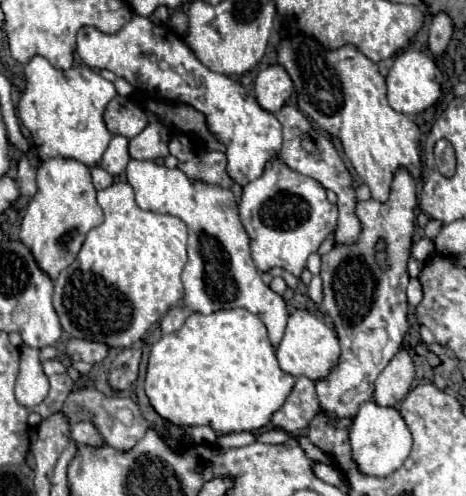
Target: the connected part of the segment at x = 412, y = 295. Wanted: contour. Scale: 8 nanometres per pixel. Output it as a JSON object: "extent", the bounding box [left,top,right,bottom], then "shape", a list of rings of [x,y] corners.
{"extent":[407,278,423,306],"shape":[[[411,278],[409,280],[409,286],[407,286],[407,300],[411,306],[417,306],[423,298],[423,292],[421,292],[421,284],[417,278]]]}

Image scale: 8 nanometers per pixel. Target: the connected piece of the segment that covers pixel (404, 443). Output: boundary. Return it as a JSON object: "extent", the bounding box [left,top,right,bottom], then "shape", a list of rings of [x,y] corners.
{"extent":[351,400,411,476],"shape":[[[373,400],[363,402],[357,416],[353,418],[351,426],[351,448],[353,448],[353,460],[357,462],[359,470],[369,476],[389,476],[397,468],[403,466],[405,458],[411,450],[411,432],[401,418],[397,408],[383,408],[375,404]]]}

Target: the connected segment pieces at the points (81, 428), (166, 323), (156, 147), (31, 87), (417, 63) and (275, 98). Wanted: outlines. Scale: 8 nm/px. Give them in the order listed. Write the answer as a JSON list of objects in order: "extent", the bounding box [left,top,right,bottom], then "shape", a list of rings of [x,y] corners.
[{"extent":[71,422,103,446],"shape":[[[77,422],[71,426],[71,438],[75,438],[77,444],[89,444],[89,446],[101,446],[103,438],[97,432],[97,428],[91,422]]]},{"extent":[161,306,187,334],"shape":[[[173,306],[163,318],[161,318],[161,332],[163,334],[171,334],[175,330],[179,330],[187,320],[187,314],[183,312],[181,306]]]},{"extent":[129,120,169,160],"shape":[[[153,120],[139,136],[129,140],[129,154],[135,160],[155,160],[169,156],[169,130]]]},{"extent":[19,56,117,166],"shape":[[[35,56],[25,66],[25,78],[27,78],[27,90],[23,92],[23,96],[19,100],[19,118],[31,132],[31,140],[33,140],[33,148],[35,148],[37,158],[47,160],[47,158],[61,156],[61,158],[79,160],[87,166],[99,164],[99,160],[101,160],[101,156],[111,140],[111,134],[103,122],[103,110],[109,104],[109,100],[117,96],[115,86],[109,80],[105,80],[97,70],[93,70],[89,66],[55,70],[43,56]]]},{"extent":[387,50,441,114],"shape":[[[417,50],[401,52],[387,74],[387,98],[391,108],[403,114],[417,114],[433,106],[439,100],[439,96],[441,96],[441,72],[435,66],[433,58]]]},{"extent":[255,64,293,112],"shape":[[[281,64],[269,66],[257,74],[255,98],[267,112],[281,110],[291,94],[293,94],[293,82]]]}]

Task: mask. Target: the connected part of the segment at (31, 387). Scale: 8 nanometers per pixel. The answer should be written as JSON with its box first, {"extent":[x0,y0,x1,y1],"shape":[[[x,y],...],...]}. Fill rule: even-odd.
{"extent":[15,348,49,402],"shape":[[[21,348],[21,370],[15,382],[19,402],[43,402],[49,392],[49,380],[41,368],[39,348]]]}

